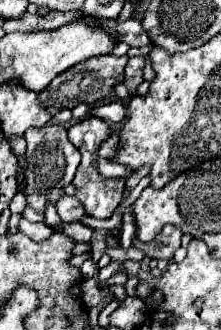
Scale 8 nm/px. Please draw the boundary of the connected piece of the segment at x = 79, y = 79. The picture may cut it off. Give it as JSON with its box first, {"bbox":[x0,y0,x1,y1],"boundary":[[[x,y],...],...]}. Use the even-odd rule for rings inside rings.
{"bbox":[40,55,128,115],"boundary":[[[98,55],[92,59],[86,59],[72,69],[60,73],[44,91],[40,91],[42,105],[54,115],[60,109],[74,109],[78,103],[92,105],[96,101],[108,99],[112,89],[124,79],[124,67],[128,63],[128,57],[116,57],[116,55]]]}

